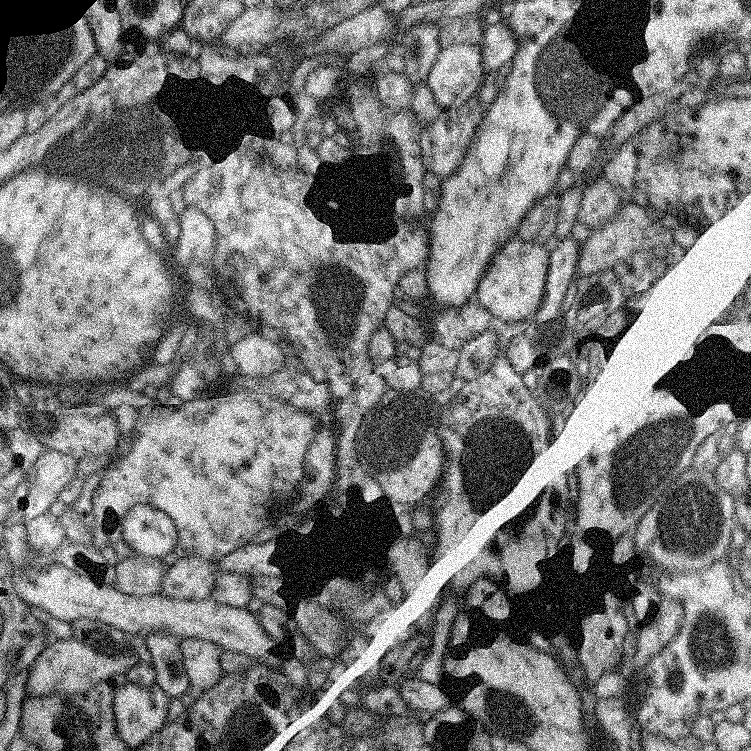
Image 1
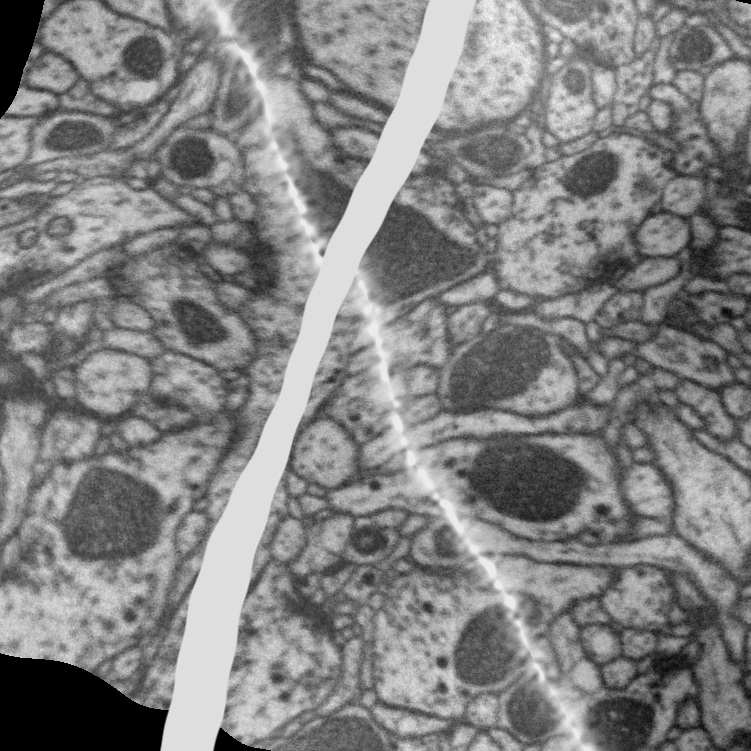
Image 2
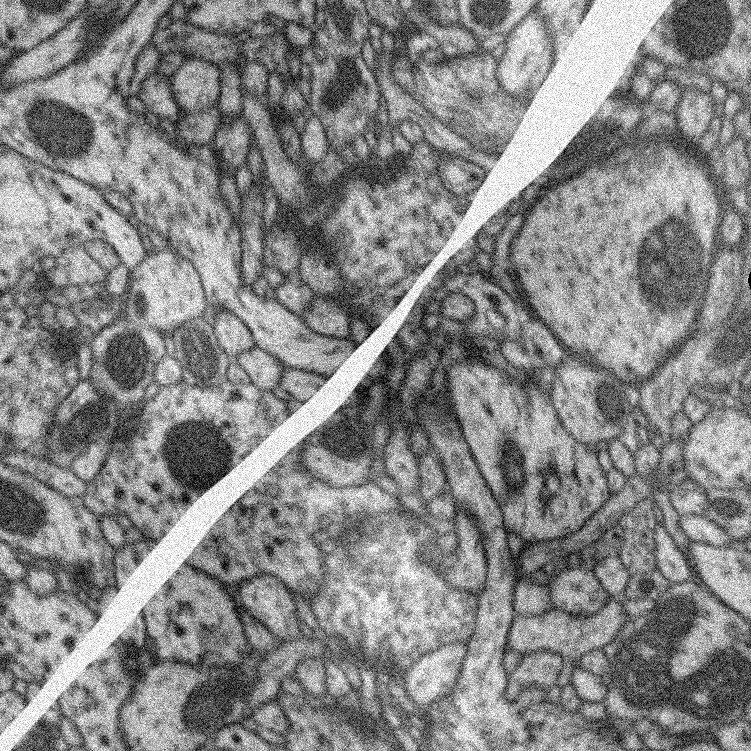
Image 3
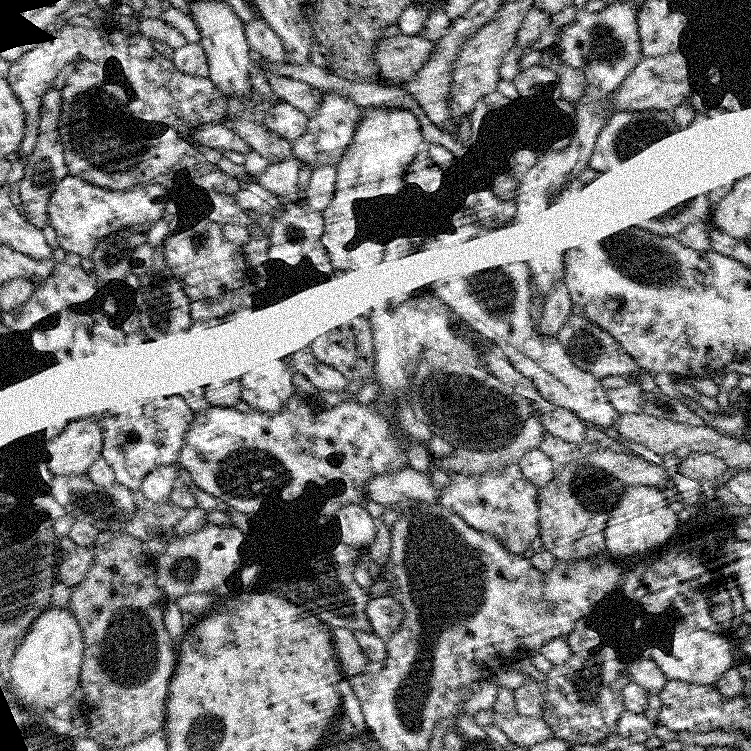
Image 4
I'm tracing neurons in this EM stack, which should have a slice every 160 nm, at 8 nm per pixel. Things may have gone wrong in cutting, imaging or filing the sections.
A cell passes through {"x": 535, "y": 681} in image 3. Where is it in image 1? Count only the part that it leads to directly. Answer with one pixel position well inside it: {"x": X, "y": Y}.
{"x": 201, "y": 658}

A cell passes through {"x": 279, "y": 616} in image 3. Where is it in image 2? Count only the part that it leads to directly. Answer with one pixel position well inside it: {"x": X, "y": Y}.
{"x": 647, "y": 487}

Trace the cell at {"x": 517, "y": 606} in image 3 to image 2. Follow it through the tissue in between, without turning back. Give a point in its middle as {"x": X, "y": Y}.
{"x": 653, "y": 270}

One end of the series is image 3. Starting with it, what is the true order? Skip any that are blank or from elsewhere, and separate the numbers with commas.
3, 1, 2, 4

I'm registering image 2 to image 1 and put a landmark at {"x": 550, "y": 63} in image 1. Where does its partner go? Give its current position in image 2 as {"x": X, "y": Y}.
{"x": 108, "y": 481}

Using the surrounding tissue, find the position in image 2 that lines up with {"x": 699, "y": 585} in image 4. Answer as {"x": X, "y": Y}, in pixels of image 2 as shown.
{"x": 177, "y": 442}

